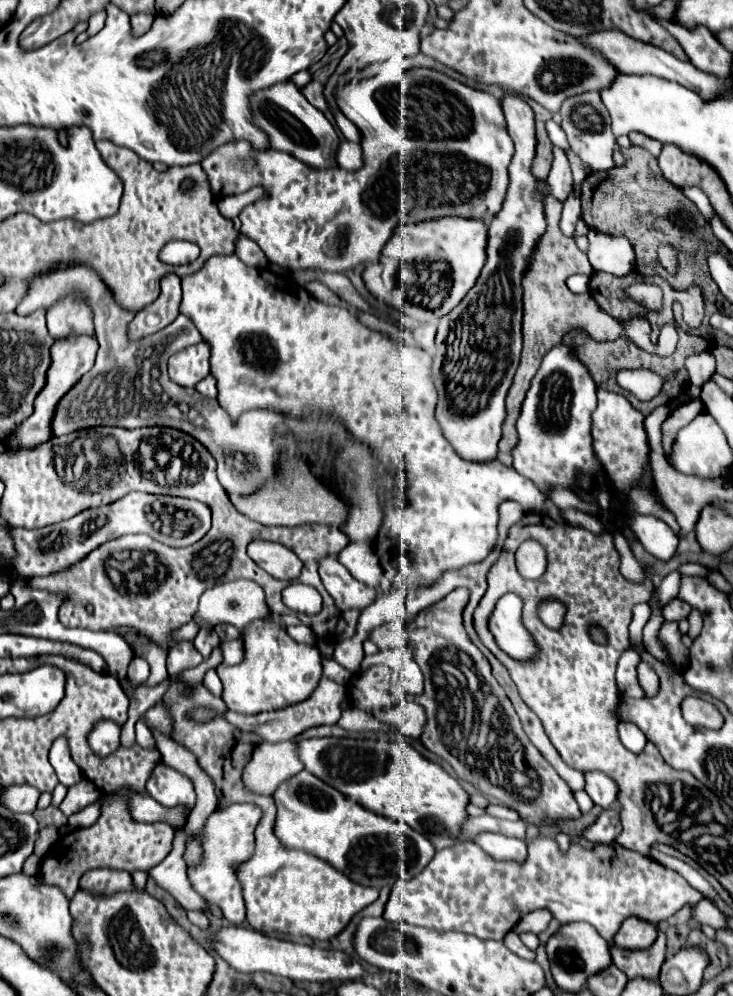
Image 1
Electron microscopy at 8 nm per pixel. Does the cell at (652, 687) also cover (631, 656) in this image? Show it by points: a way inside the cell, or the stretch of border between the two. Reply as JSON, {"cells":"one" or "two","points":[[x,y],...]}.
{"cells":"two","points":[[641,660],[637,668],[637,678],[640,687],[644,690],[644,698]]}

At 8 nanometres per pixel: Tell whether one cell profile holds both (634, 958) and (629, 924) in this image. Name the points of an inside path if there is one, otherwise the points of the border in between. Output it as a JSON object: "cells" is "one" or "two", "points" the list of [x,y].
{"cells":"two","points":[[613,944],[624,949],[647,949],[650,945],[654,944],[661,931]]}

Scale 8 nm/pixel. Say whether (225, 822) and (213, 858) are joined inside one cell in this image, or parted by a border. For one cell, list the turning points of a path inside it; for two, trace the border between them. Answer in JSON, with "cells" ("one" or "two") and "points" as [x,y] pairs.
{"cells":"one","points":[[215,840]]}

